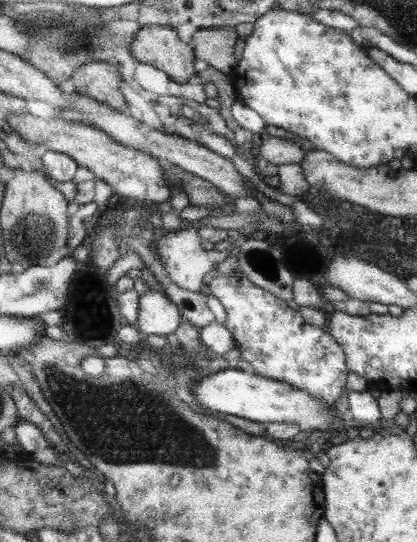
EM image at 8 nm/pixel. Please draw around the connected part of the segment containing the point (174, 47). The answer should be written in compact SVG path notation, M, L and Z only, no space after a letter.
M144 25L137 32L131 51L138 62L152 64L178 84L193 81L197 74L193 47L168 25Z

